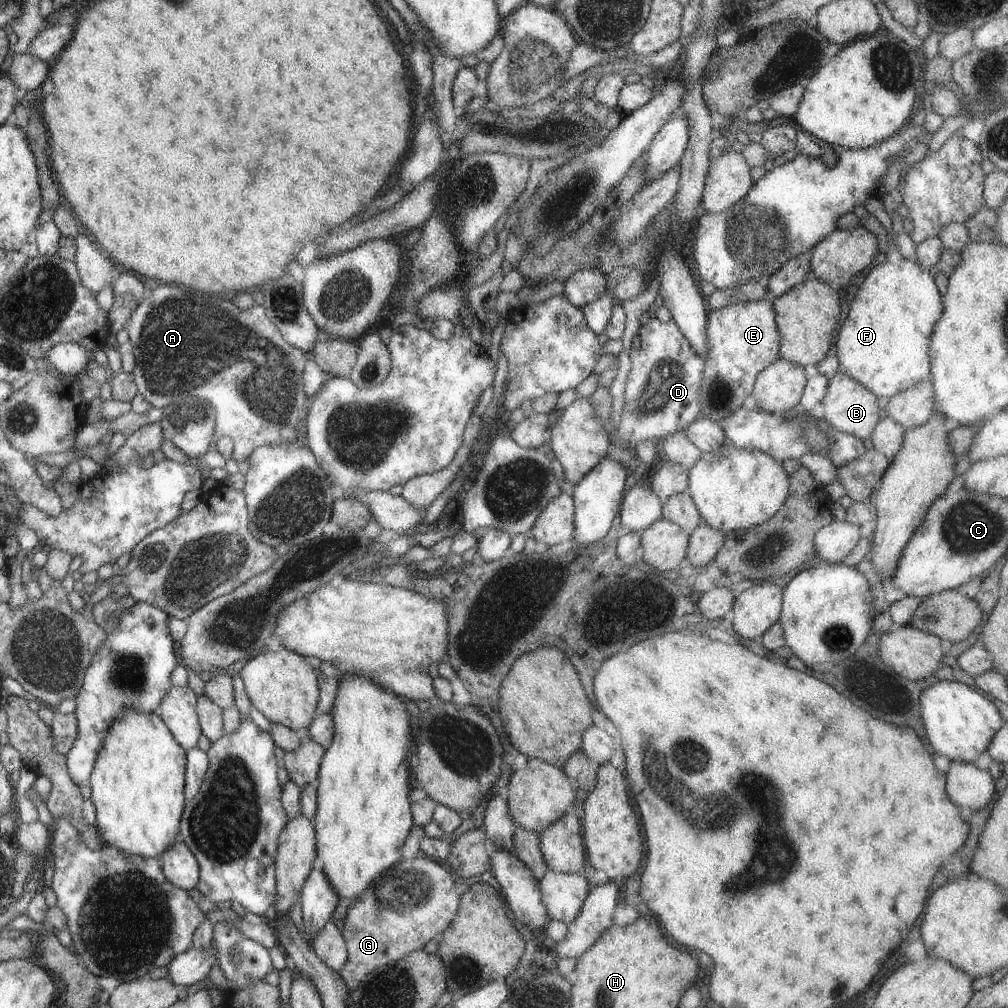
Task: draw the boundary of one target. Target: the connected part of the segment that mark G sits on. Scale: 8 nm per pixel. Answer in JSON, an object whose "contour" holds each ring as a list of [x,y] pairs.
{"contour":[[[418,854],[411,859],[402,859],[398,864],[393,864],[388,872],[382,874],[378,882],[364,889],[359,896],[359,899],[347,903],[347,915],[343,921],[344,929],[341,931],[347,944],[347,959],[338,974],[350,991],[377,968],[395,963],[411,952],[423,949],[432,939],[439,939],[455,919],[461,899],[455,891],[450,869],[442,862],[436,862],[424,854]]]}

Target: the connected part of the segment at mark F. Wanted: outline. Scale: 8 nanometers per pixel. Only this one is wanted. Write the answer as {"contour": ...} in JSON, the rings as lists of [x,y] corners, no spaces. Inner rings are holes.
{"contour":[[[902,259],[898,264],[889,263],[884,261],[874,268],[870,269],[868,275],[864,278],[861,286],[850,304],[850,310],[848,316],[844,320],[840,330],[838,330],[838,336],[835,339],[836,352],[839,360],[840,366],[844,368],[844,374],[848,375],[850,378],[856,380],[857,383],[864,385],[872,394],[875,394],[878,398],[886,396],[886,398],[892,398],[895,394],[914,386],[919,383],[923,378],[930,376],[931,374],[931,362],[929,357],[929,344],[931,341],[932,332],[934,332],[934,324],[938,322],[940,316],[943,313],[943,297],[940,296],[938,288],[934,283],[934,278],[930,276],[926,269],[923,269],[920,264],[916,264],[908,259]]]}

